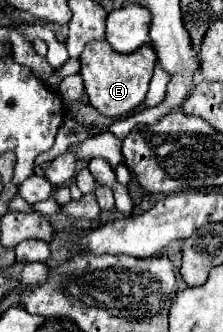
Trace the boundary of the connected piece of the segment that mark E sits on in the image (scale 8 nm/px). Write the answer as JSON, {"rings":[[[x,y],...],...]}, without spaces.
{"rings":[[[105,40],[89,42],[81,54],[81,76],[85,84],[85,92],[91,100],[91,106],[99,110],[103,116],[127,116],[135,110],[149,90],[149,80],[153,76],[153,68],[157,62],[157,54],[149,44],[143,44],[139,50],[131,54],[115,52]]]}

